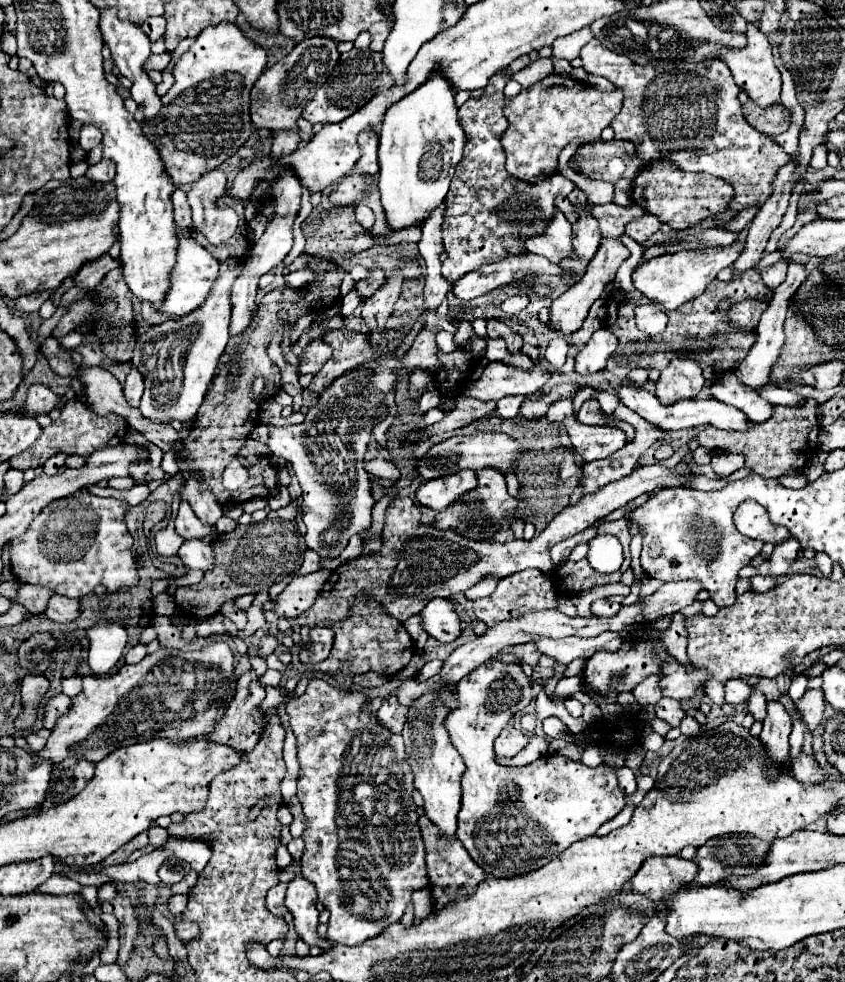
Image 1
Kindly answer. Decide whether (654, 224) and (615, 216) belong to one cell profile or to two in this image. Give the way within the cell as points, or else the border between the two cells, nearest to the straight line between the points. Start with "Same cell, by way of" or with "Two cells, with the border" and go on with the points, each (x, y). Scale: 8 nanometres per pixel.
Two cells, with the border (625, 235), (625, 230), (627, 229), (627, 226), (631, 224), (632, 221), (640, 220), (644, 215), (647, 214)

